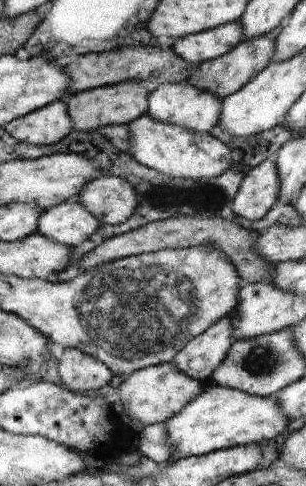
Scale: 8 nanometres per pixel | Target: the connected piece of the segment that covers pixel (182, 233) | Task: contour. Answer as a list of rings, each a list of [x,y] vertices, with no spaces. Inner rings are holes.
[[[199,216],[173,217],[173,219],[165,219],[165,221],[157,221],[157,223],[148,223],[139,229],[112,237],[98,245],[91,253],[83,256],[79,261],[73,264],[85,269],[92,270],[98,265],[112,262],[121,258],[141,255],[142,253],[158,252],[164,249],[211,247],[221,250],[226,258],[232,261],[236,267],[239,277],[243,281],[249,283],[259,283],[268,281],[275,273],[277,264],[268,262],[259,252],[254,250],[254,242],[257,233],[240,226],[234,221],[229,221],[220,217],[212,217],[205,219]]]

